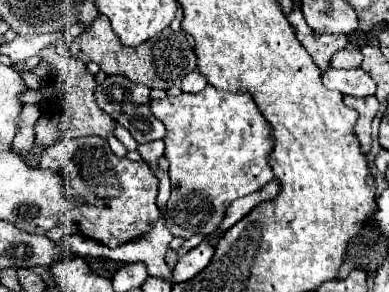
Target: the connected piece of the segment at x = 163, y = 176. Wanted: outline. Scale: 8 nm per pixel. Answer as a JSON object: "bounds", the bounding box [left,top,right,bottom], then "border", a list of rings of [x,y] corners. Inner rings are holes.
{"bounds":[144,161,171,217],"border":[[[146,161],[144,162],[151,168],[151,170],[154,171],[154,174],[160,180],[159,194],[156,203],[160,211],[160,217],[163,217],[166,211],[166,203],[171,194],[171,185],[168,173],[161,170],[157,164],[153,164]]]}

